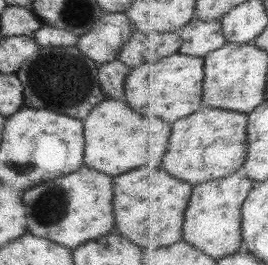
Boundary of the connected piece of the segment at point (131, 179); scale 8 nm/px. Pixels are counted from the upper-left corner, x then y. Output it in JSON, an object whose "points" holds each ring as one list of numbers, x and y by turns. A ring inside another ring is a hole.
{"points":[[138,167,112,177,114,229,138,247,168,247,184,239,184,225,194,185,184,183,164,169]]}

